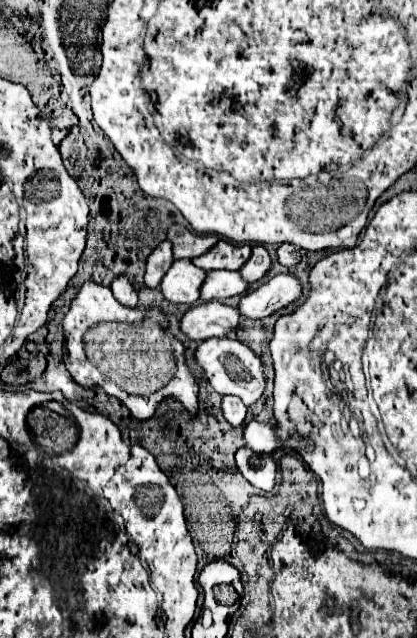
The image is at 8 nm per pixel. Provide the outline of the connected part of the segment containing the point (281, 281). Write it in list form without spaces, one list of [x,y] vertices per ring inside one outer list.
[[[291,273],[287,275],[275,275],[267,283],[263,283],[259,289],[249,291],[241,297],[239,309],[249,319],[265,319],[289,303],[297,301],[303,293],[303,287],[299,279]]]

